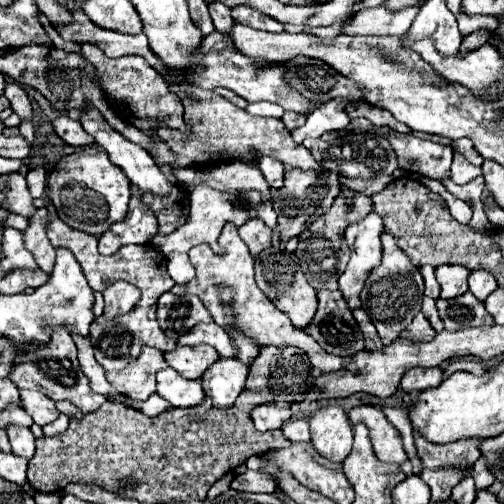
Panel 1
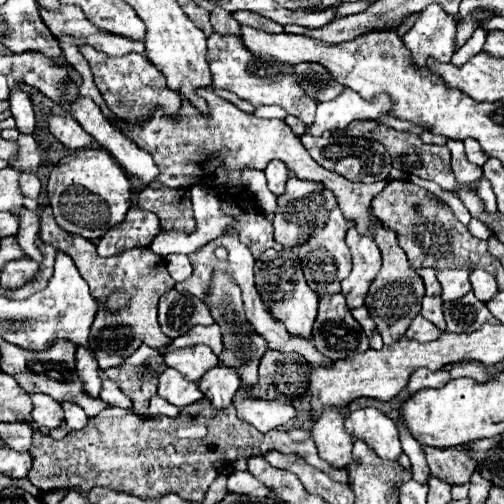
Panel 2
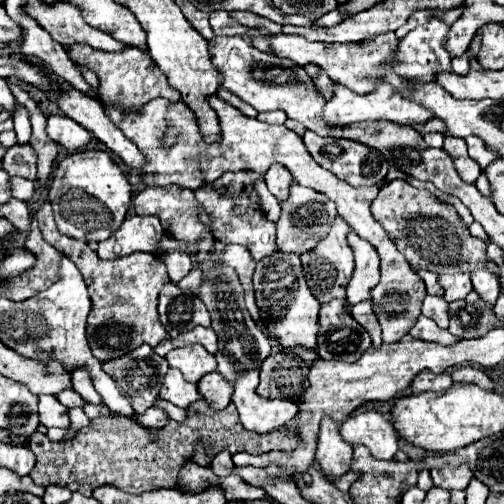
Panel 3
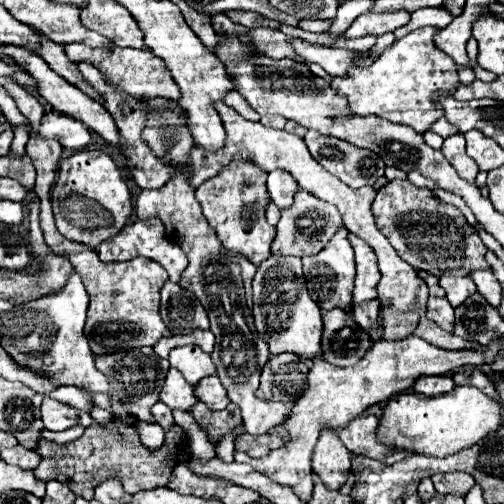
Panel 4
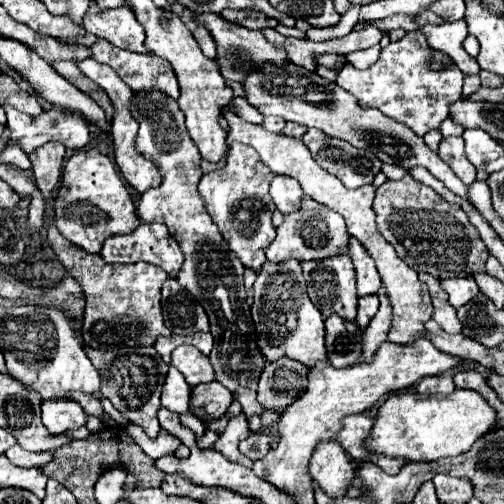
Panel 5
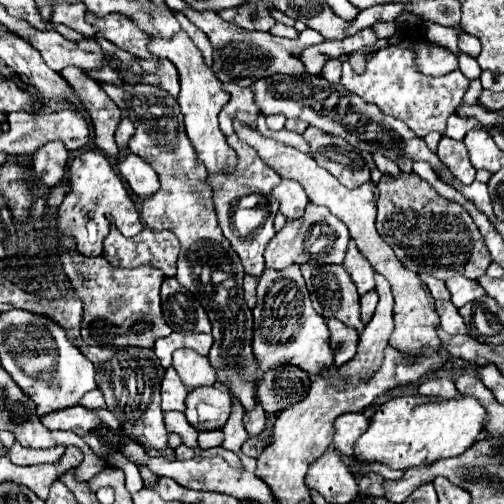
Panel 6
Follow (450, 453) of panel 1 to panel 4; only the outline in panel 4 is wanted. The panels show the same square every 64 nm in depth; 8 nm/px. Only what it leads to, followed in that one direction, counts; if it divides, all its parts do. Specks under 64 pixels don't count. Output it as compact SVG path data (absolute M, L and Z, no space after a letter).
M454 472L454 474L434 474L432 476L432 482L434 482L434 488L438 494L458 494L458 496L466 496L472 486L474 486L474 480L472 476L468 476L466 472Z

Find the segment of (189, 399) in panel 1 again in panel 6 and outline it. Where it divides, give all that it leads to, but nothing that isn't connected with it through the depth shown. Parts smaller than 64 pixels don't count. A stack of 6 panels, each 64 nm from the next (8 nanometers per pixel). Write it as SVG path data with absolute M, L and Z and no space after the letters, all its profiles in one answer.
M168 368L162 380L162 410L178 410L184 412L184 400L188 396L188 390L184 390L184 384L174 368Z

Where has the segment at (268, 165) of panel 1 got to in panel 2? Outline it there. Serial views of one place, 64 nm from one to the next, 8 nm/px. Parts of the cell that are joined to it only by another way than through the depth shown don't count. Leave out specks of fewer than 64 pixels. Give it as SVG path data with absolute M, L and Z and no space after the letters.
M272 160L272 164L268 164L266 168L266 178L268 178L268 188L272 190L272 194L280 196L284 194L284 186L288 180L288 168L284 168L284 164L280 164L278 160Z

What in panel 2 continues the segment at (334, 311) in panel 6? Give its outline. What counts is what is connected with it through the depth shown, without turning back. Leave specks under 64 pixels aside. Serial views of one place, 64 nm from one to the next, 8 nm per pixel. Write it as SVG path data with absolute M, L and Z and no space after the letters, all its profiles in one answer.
M336 206L330 212L330 218L326 222L324 228L316 230L316 236L312 236L312 240L308 240L308 244L302 244L298 248L300 252L300 262L304 268L304 276L308 280L308 286L318 294L318 296L326 296L326 294L338 294L340 292L340 282L350 274L352 270L352 258L350 258L350 250L344 242L346 230L354 226L353 222L348 222L340 208Z

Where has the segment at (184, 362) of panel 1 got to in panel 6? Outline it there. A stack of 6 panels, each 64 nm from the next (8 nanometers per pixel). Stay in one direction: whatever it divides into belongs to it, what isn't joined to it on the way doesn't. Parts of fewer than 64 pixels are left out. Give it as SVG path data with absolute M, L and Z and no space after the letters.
M188 348L174 352L174 368L188 390L216 384L216 372L210 366L208 358Z

